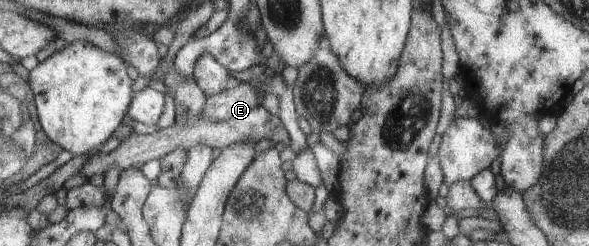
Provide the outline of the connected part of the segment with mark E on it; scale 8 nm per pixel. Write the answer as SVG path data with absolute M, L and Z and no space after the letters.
M235 82L228 89L217 94L207 96L203 117L193 124L176 124L157 130L149 134L139 134L134 132L127 138L122 139L121 144L108 153L98 151L92 155L82 166L79 175L87 179L83 185L72 188L67 193L67 208L71 211L76 208L99 206L110 199L105 187L97 187L90 184L92 175L104 175L110 168L125 170L128 168L140 168L151 159L160 159L163 155L182 148L188 151L197 145L207 145L208 147L224 149L229 145L242 142L258 142L260 139L272 139L276 144L284 143L287 147L290 138L281 119L268 112L261 102L259 89L250 82Z

